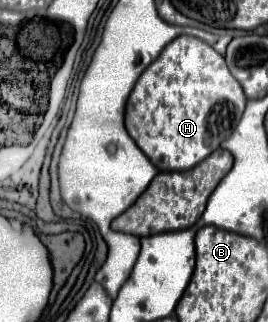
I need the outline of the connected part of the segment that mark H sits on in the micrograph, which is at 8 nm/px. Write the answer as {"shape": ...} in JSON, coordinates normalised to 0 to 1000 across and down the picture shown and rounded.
{"shape":[[[672,109],[627,134],[590,183],[522,233],[470,314],[463,370],[485,425],[552,481],[575,519],[597,531],[694,531],[761,500],[799,463],[821,457],[836,432],[858,425],[910,351],[910,332],[918,301],[896,258],[881,258],[881,245],[858,233],[836,177],[754,121]]]}

